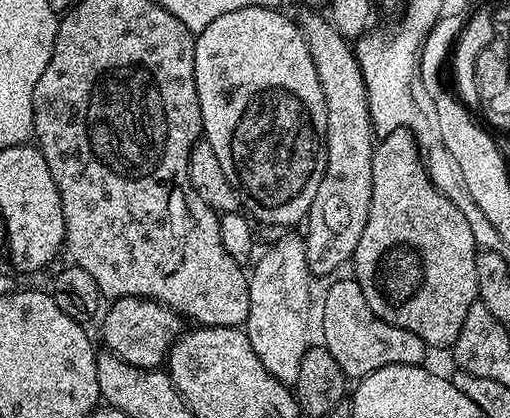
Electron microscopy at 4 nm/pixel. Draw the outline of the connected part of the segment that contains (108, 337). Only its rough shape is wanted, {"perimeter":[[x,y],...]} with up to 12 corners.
{"perimeter":[[112,300],[104,346],[138,369],[159,369],[185,329],[175,310]]}

